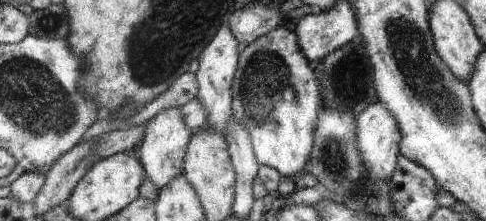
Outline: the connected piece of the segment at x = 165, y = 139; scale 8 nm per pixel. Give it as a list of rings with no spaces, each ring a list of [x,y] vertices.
[[[168,107],[160,115],[156,115],[148,124],[146,139],[140,148],[141,161],[147,170],[147,177],[162,192],[172,181],[176,181],[184,172],[184,155],[187,153],[188,141],[191,141],[191,130],[184,125],[182,107]]]

